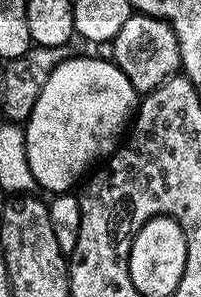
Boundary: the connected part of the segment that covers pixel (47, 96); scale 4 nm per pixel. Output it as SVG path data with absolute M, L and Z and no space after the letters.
M64 56L45 79L37 95L37 103L25 122L27 133L22 134L23 143L27 146L29 171L33 175L36 186L40 190L48 189L51 195L70 194L75 189L74 185L78 186L84 174L96 164L94 161L98 157L103 159L115 152L121 137L119 124L127 125L134 118L138 110L138 102L138 90L129 82L128 76L115 66L113 60Z

